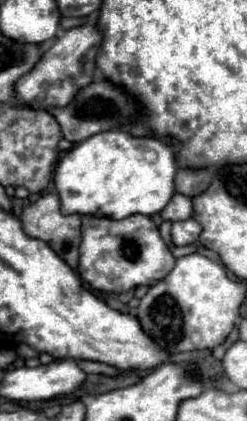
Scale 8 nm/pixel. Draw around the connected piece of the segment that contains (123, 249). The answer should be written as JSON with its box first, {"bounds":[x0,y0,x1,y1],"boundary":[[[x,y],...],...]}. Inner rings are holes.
{"bounds":[78,215,174,293],"boundary":[[[130,215],[122,221],[108,217],[82,217],[82,243],[80,243],[80,265],[78,273],[94,289],[106,293],[122,293],[140,285],[158,283],[174,267],[174,255],[168,245],[162,241],[160,231],[152,217]]]}

